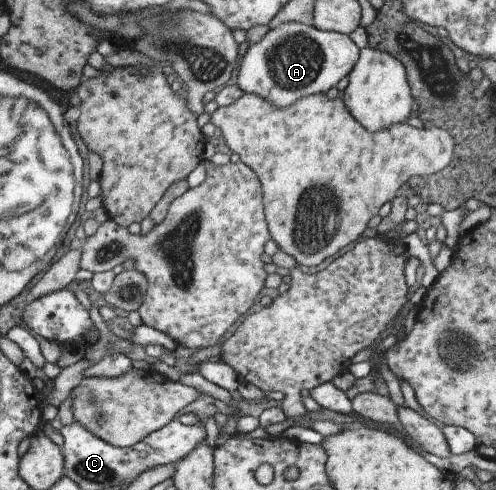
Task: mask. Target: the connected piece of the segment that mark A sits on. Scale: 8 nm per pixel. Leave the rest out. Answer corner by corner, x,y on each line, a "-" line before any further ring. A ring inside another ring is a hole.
285,22
270,28
261,40
251,45
245,51
237,67
236,86
244,94
259,96
273,108
289,108
298,99
314,94
325,94
335,86
339,79
343,79
357,61
359,50
349,37
339,32
324,32
313,25
299,22

